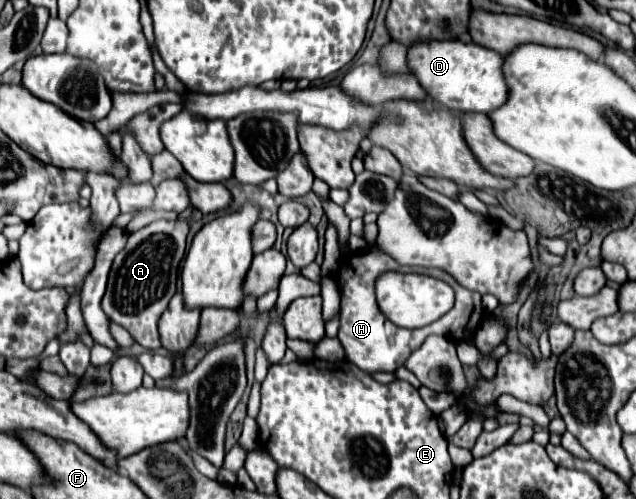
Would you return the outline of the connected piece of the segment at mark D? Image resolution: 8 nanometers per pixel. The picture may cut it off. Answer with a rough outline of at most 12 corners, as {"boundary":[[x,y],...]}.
{"boundary":[[462,41],[408,47],[408,69],[452,111],[506,103],[502,55]]}

